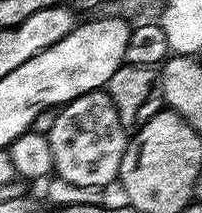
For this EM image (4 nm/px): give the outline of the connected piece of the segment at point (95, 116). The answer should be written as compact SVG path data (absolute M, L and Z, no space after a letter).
M106 90L90 91L55 111L53 129L47 134L53 153L54 174L73 185L107 189L119 178L129 132L121 125L117 109Z

